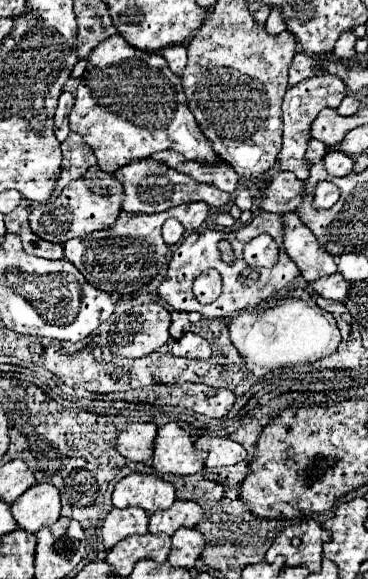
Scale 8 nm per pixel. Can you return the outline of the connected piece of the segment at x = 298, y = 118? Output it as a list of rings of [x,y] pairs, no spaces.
[[[329,74],[329,76],[315,76],[315,78],[307,78],[303,82],[299,82],[297,86],[289,88],[285,98],[283,98],[283,148],[279,152],[279,168],[281,170],[289,170],[295,172],[295,176],[299,180],[307,180],[309,178],[309,166],[305,164],[303,156],[307,150],[307,144],[311,140],[309,134],[309,126],[311,122],[317,118],[317,114],[323,108],[339,108],[341,100],[347,96],[345,84],[341,78]]]

